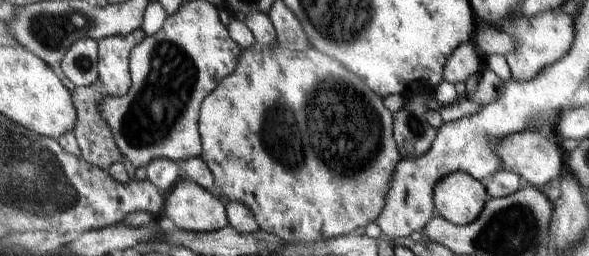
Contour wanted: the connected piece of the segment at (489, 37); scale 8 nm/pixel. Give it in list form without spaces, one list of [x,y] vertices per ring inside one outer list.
[[[477,22],[474,35],[473,42],[482,59],[489,54],[506,56],[509,52],[514,52],[518,46],[516,39],[507,32],[499,31],[499,29],[481,22]]]

